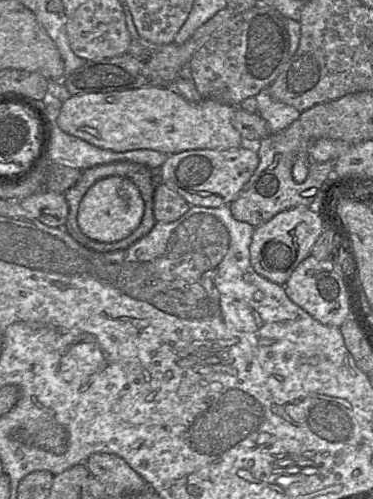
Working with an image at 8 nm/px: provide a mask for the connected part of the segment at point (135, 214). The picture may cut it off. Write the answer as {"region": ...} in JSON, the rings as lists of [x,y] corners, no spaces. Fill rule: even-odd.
{"region":[[[110,176],[96,182],[80,202],[77,222],[88,238],[101,242],[118,242],[129,236],[141,223],[144,200],[137,186],[129,179]]]}

